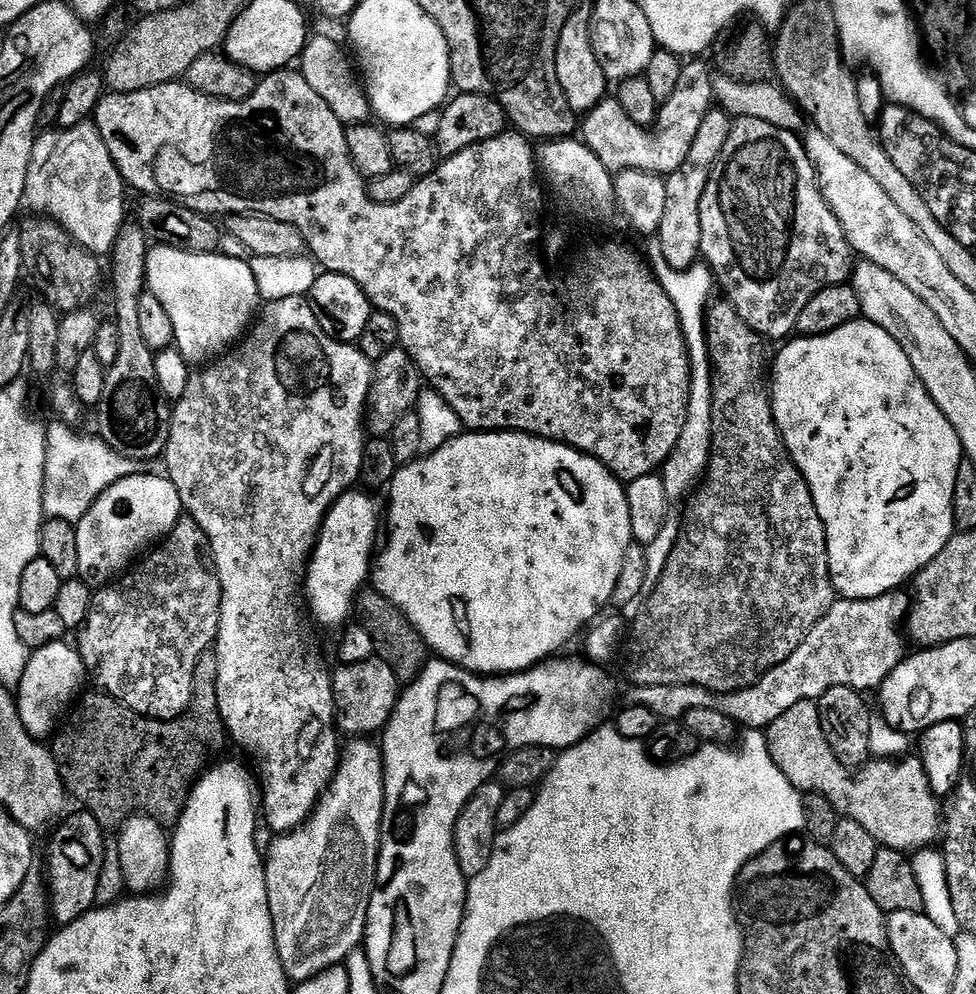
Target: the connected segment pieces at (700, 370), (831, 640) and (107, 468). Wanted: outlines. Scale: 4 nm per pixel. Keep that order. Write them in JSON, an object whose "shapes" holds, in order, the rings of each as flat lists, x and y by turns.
{"shapes":[[[702,262,693,264,686,271,661,269,655,271,656,280,666,290,667,296,674,302,676,313,679,314,680,328,683,330,684,341,688,347,692,372,691,396,688,399,686,424,682,428,682,435,678,438,675,449,668,456,668,460,660,472,662,475,660,483,665,495,669,503,674,504,682,497,685,499,693,486,707,472,709,454,712,450,712,381,705,318,710,302,708,298,712,288,714,290,714,277,711,269]],[[904,590,879,596,878,598,846,599,838,598,828,614,817,622,813,628,805,633,804,640,784,662,765,671,754,684,750,684,727,696,718,697,708,688,699,687,696,684,658,684,654,687,641,687,637,692,637,703,651,710,659,719,666,722,674,722,683,719,685,714,694,709,712,709,719,712,721,709,730,719,740,722,742,727,748,730,764,730,773,724,790,706,798,706,798,702,810,700,819,701,822,694,834,688,850,688,859,692,879,689,884,679,896,669,905,657,904,644,898,632,899,624,911,611,911,597]],[[55,423,47,427,43,492,43,511,47,515,52,514,50,516,53,519,74,524,87,513,96,496,112,483,128,476,151,473,152,466,149,461,126,458,124,455,120,455,117,451,114,451,109,444,105,443,98,436,93,436,93,438,90,436,80,436,67,423]]]}

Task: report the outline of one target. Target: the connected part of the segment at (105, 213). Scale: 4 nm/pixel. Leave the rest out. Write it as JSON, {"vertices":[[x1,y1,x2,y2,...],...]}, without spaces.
{"vertices":[[81,126,63,130,48,130,32,145,32,157,28,163,28,173,24,183,24,204,32,207,33,213,57,222,69,233,75,243,87,252,104,258,116,247,120,239,120,229,125,227,124,192,126,185,110,158,110,150,100,140,95,127]]}

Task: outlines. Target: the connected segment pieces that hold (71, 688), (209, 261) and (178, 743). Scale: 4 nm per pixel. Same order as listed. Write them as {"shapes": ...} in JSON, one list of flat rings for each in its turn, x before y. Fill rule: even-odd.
{"shapes":[[[64,640,50,642,35,649,29,655,26,670,14,692,22,724,32,737,39,740,47,739,57,729,59,722,79,695,82,680,86,678,79,651,66,643]],[[165,246,153,247,148,254,147,291,154,293,166,310,172,323,174,348,192,366,203,365,209,358,229,351,245,335,262,304,258,282,249,261,220,255,216,252,183,252],[192,288,220,288,220,296,216,296,216,292,192,296],[216,300,220,300,220,304,216,304],[212,312,216,312,216,316,212,316],[208,332,220,332,220,336,208,336]],[[92,690,92,693,89,696,81,695,79,699,75,701,74,707,67,713,66,719,59,725,58,731,51,737,50,740,50,751,52,753,53,758,56,760,56,765,58,766,58,770,60,771,60,777,64,780,64,786,68,789,71,799,73,801,76,800,82,806,83,811,90,813,99,822,101,829,109,830,108,828,112,828,112,830,119,829,120,825,124,823,125,820,128,819,129,816,134,816,137,814,147,814,149,816,159,817,160,813,160,804,177,804,177,806,183,806,188,802,188,796,192,792,192,789,197,780,200,779,202,773,209,767,210,761,208,759,211,758,212,752,216,752,220,747,223,746,225,740,226,744,226,733,224,731,224,724,220,721,220,711,218,710,218,698,216,697,215,691,208,690,208,692,200,692,200,690,193,691,192,694,192,702,188,705,188,711,183,712,180,716,177,716,174,720,158,720,155,718,149,718,146,716,140,716,136,712,132,712,127,708,125,704,120,704,115,700,113,696,107,696,104,692,99,690]]]}

